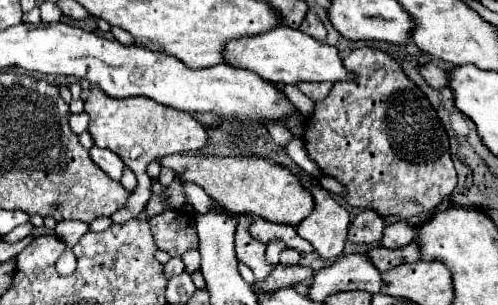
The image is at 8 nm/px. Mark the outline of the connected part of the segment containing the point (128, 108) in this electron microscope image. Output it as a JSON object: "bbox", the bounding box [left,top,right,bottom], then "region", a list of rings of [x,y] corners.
{"bbox":[84,86,208,224],"region":[[[92,86],[90,96],[84,102],[84,110],[90,116],[88,132],[94,140],[94,144],[100,148],[108,148],[108,150],[116,152],[138,178],[138,186],[130,194],[126,206],[110,216],[112,222],[116,222],[116,224],[138,218],[142,214],[148,198],[152,196],[150,194],[150,182],[152,180],[146,174],[146,166],[152,160],[164,158],[168,154],[182,154],[188,150],[198,150],[198,148],[206,146],[206,142],[208,142],[206,130],[188,112],[180,112],[180,110],[162,106],[150,98],[116,100],[116,98],[106,96],[102,90],[98,90],[98,86]]]}

